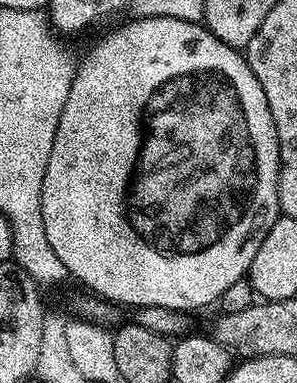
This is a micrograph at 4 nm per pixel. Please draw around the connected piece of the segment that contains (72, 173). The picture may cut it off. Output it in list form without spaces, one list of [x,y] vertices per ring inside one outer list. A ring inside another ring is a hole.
[[[151,17],[150,19],[130,18],[130,23],[114,29],[110,35],[105,35],[89,51],[89,56],[82,61],[81,67],[76,68],[73,84],[69,87],[69,96],[63,105],[63,117],[59,117],[59,125],[55,129],[55,145],[51,145],[51,157],[47,157],[47,173],[43,177],[43,193],[41,194],[41,208],[43,209],[43,229],[47,229],[47,241],[51,241],[51,249],[59,256],[59,261],[68,269],[70,276],[78,279],[85,287],[90,287],[100,298],[114,304],[126,303],[129,309],[139,307],[166,307],[172,311],[182,313],[192,312],[192,307],[205,307],[208,303],[216,304],[221,298],[223,289],[235,281],[246,278],[251,261],[255,261],[255,253],[259,253],[259,245],[263,237],[271,229],[271,225],[279,218],[279,204],[277,202],[277,173],[281,166],[281,154],[277,144],[275,125],[271,117],[271,109],[267,105],[267,97],[263,93],[263,85],[251,73],[249,62],[244,54],[236,47],[229,47],[223,41],[209,32],[208,27],[201,23],[179,21],[175,17]]]

